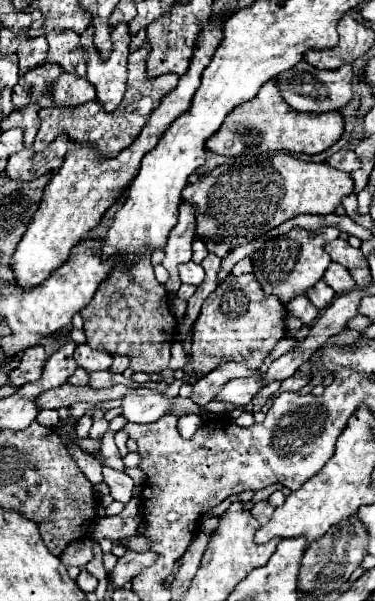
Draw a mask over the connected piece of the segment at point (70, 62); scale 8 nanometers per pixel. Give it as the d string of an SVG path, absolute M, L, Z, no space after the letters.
M73 29L51 31L47 33L47 41L49 41L49 53L47 53L49 61L59 63L63 71L75 73L79 77L85 75L87 63L85 63L85 49L79 41L79 33L75 33Z

